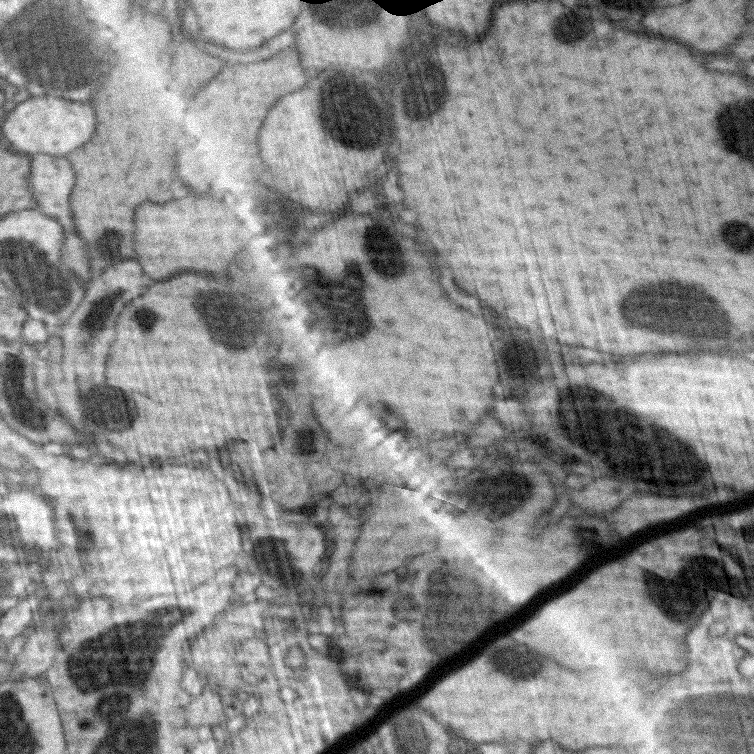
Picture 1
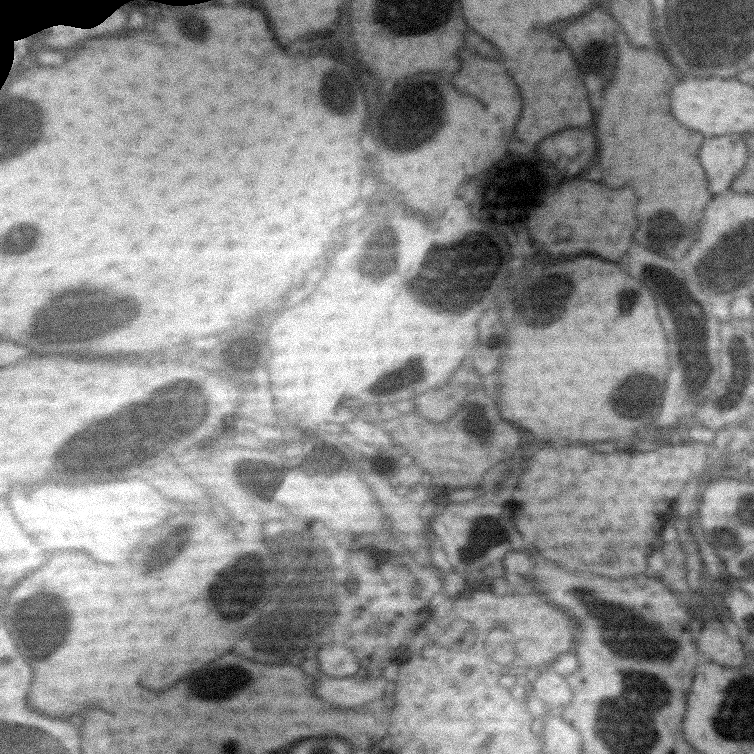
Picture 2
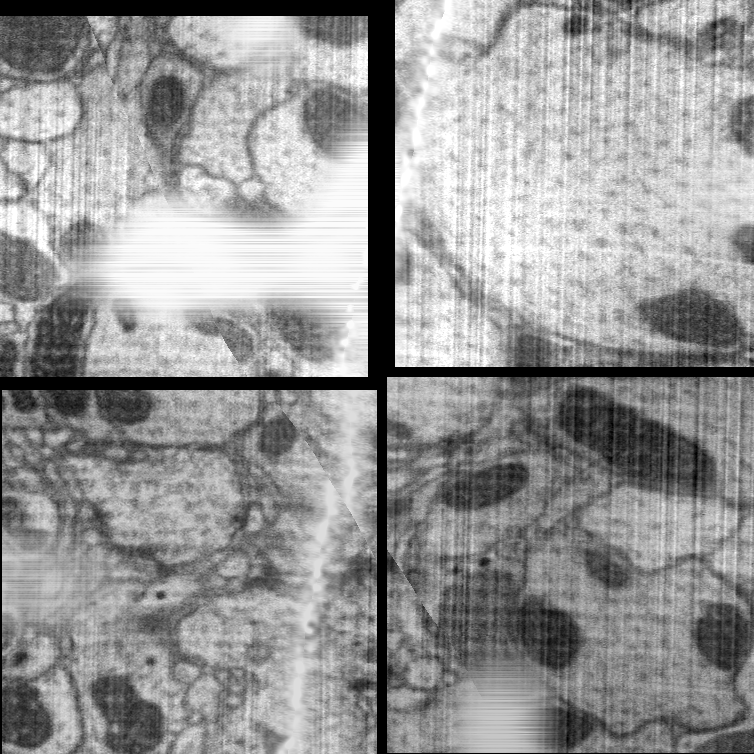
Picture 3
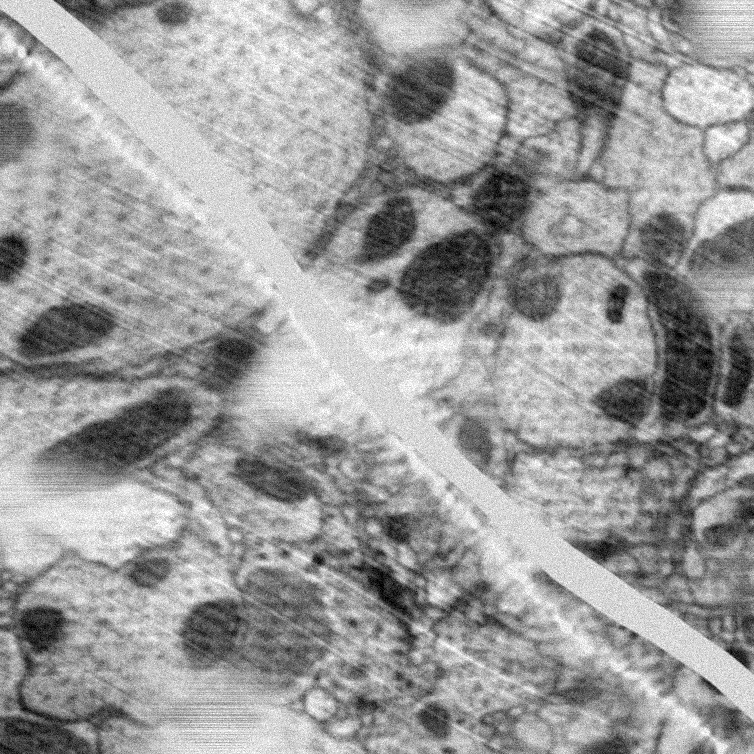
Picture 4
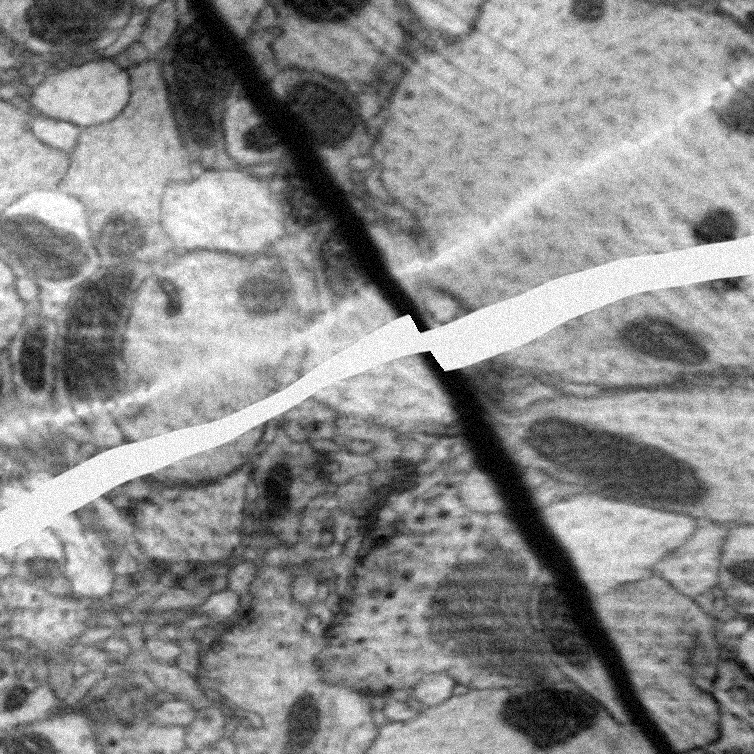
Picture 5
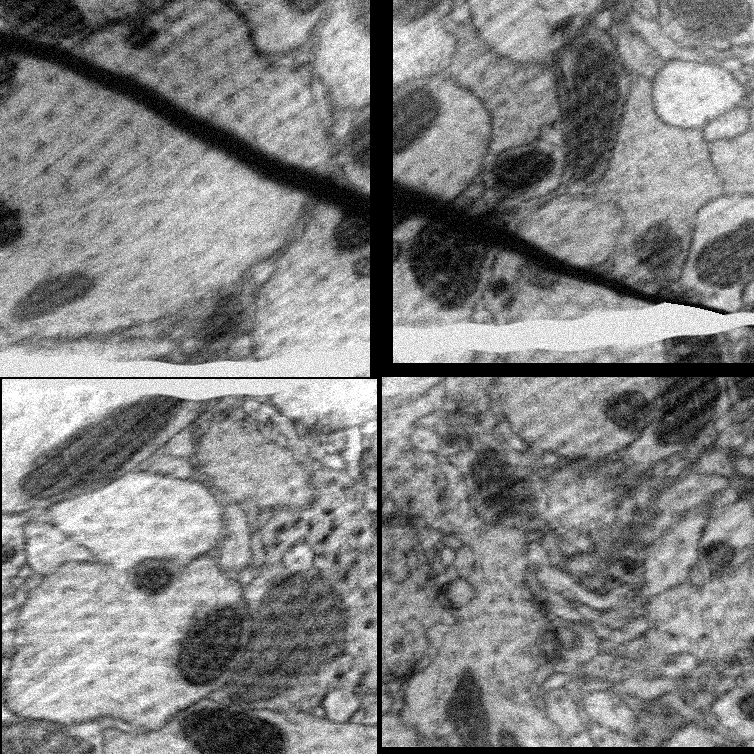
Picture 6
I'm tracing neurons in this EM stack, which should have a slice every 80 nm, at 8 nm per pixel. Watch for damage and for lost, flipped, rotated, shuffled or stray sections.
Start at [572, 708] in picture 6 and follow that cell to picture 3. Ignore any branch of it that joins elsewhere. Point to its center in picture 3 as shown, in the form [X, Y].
[203, 695]

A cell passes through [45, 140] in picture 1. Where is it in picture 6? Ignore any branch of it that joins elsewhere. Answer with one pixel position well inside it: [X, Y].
[687, 94]

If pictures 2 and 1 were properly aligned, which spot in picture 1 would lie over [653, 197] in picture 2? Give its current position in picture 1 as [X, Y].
[120, 216]

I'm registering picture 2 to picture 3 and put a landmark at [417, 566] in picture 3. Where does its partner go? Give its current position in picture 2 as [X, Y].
[361, 525]

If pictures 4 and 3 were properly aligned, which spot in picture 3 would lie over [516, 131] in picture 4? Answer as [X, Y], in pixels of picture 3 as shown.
[247, 174]

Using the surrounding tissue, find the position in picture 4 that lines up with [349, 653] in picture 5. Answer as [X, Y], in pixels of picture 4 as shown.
[397, 663]

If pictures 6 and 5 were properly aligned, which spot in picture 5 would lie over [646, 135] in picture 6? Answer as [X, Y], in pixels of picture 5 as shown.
[140, 128]

